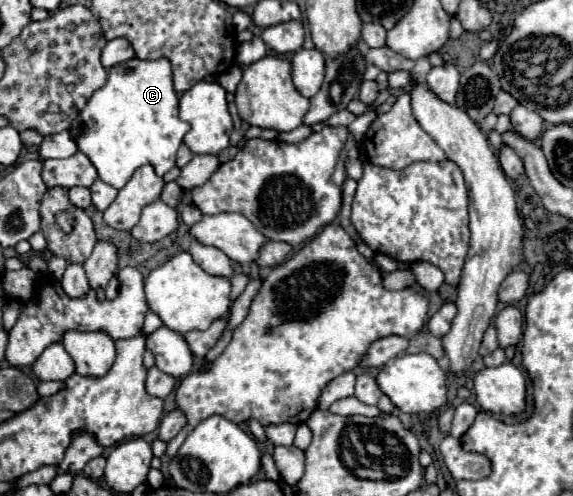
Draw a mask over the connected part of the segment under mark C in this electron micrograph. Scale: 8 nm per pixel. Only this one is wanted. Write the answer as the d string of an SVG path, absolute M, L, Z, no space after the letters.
M131 58L109 68L107 82L99 88L79 116L71 122L69 134L95 166L99 178L117 190L127 184L131 174L151 164L157 176L175 166L175 154L189 124L179 120L179 98L173 90L171 62Z

